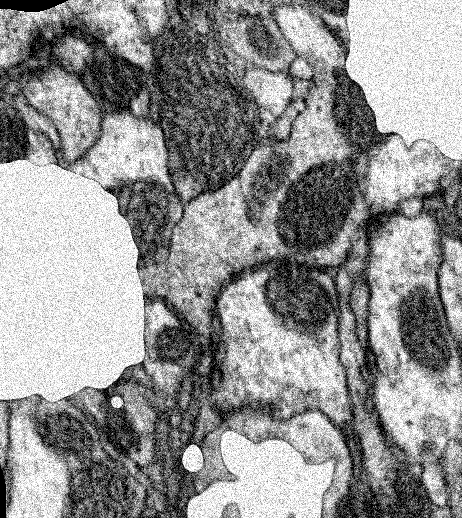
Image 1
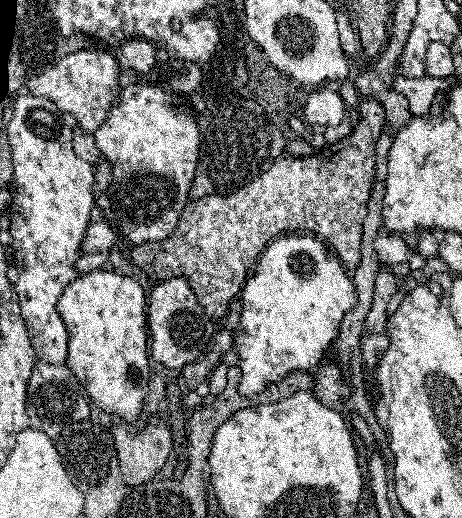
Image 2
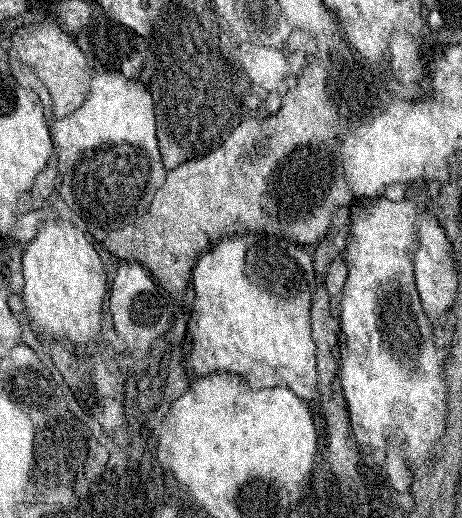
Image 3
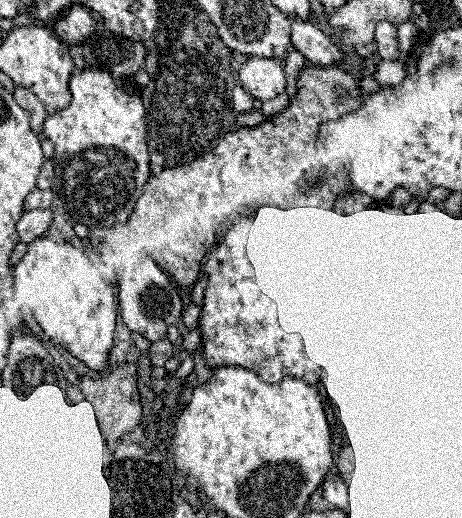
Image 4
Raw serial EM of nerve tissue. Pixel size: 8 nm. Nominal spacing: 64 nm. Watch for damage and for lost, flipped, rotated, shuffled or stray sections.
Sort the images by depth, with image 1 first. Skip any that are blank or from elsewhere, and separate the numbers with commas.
1, 3, 4, 2

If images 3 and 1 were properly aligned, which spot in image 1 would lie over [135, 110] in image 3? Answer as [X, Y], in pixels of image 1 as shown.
[147, 146]

